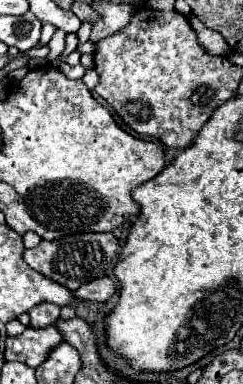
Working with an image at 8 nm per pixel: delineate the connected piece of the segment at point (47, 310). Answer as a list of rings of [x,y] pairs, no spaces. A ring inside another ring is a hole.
[[[42,302],[34,308],[30,308],[30,326],[32,328],[44,328],[44,326],[50,326],[50,324],[56,324],[56,320],[60,318],[60,306],[58,304],[52,304],[52,302]]]

